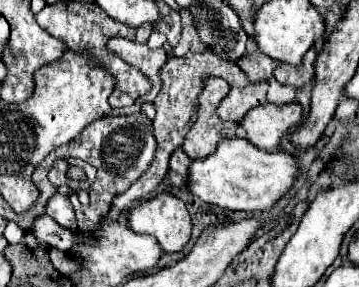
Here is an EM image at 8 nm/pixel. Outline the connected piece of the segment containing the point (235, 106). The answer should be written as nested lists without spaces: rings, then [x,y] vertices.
[[[251,83],[243,89],[231,89],[229,95],[221,101],[221,107],[217,107],[217,113],[223,121],[241,123],[245,113],[257,105],[267,105],[267,83]]]

